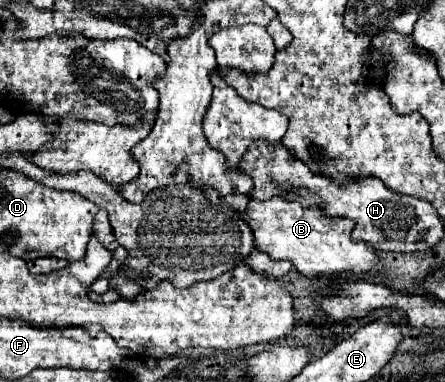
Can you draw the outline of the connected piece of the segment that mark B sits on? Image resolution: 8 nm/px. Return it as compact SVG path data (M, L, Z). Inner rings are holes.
M285 198L251 200L243 220L251 226L255 234L257 250L267 252L273 260L289 260L303 276L339 276L343 272L351 274L383 274L383 262L379 252L367 242L353 242L353 222L341 218L329 218L319 208L303 208L297 202Z

